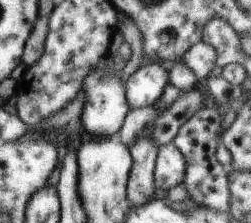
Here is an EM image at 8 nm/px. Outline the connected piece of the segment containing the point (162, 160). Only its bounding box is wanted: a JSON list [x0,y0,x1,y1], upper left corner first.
[154,142,186,191]

